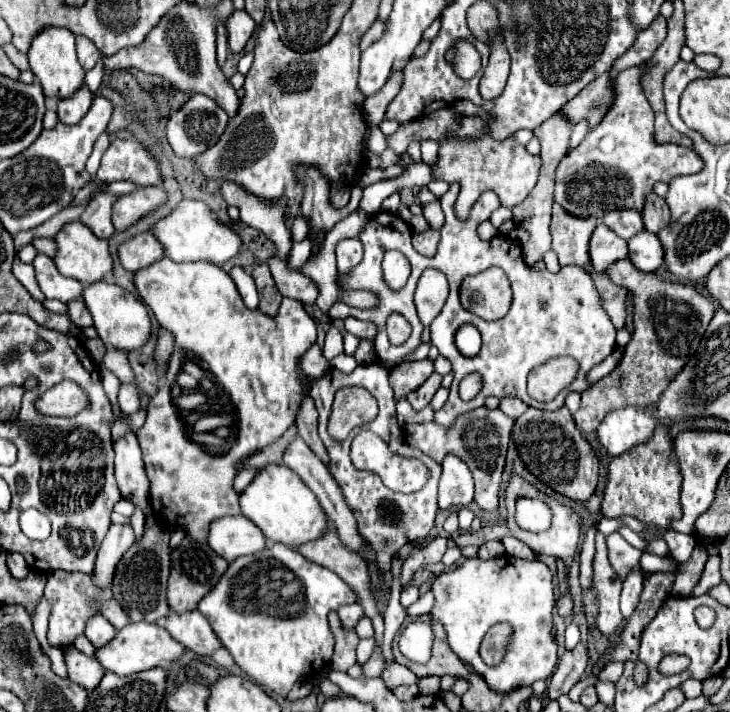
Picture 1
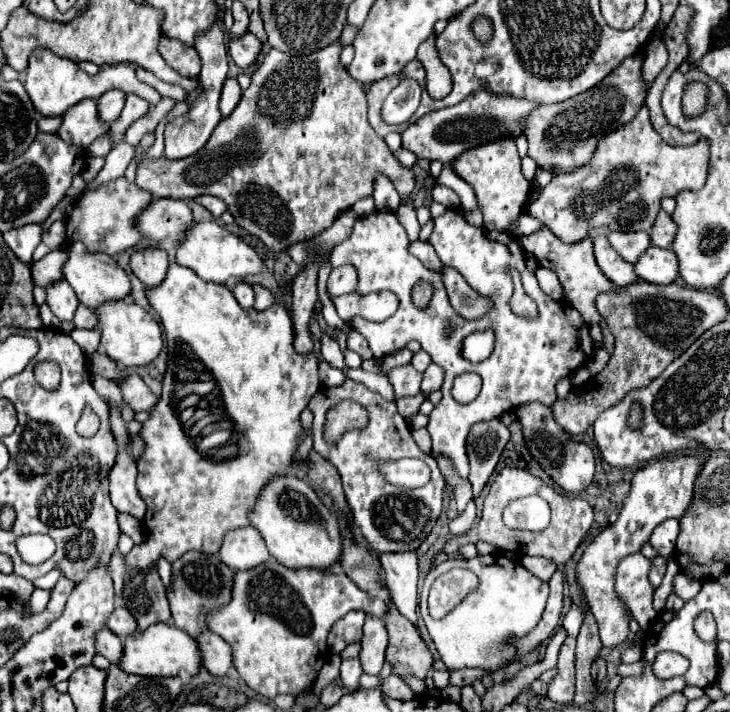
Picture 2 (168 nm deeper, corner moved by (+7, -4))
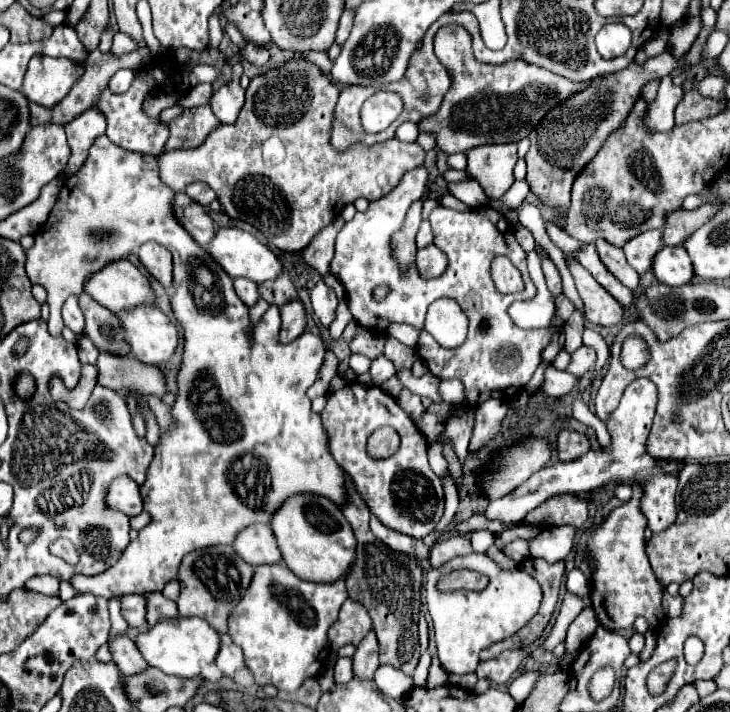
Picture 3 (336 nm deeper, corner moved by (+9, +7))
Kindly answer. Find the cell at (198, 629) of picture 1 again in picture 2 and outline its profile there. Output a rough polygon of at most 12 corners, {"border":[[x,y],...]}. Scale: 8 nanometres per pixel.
{"border":[[215,632],[197,640],[203,666],[215,676],[233,668],[233,650]]}

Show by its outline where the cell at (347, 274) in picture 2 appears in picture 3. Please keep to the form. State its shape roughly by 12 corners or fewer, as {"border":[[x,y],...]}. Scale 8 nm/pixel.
{"border":[[323,281],[311,291],[313,311],[329,327],[337,295]]}

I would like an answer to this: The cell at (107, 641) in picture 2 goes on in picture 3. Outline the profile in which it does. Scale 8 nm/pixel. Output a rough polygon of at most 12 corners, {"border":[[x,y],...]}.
{"border":[[127,633],[109,641],[111,661],[123,675],[147,667]]}

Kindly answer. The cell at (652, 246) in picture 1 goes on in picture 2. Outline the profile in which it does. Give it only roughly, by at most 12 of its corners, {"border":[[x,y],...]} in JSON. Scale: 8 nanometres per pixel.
{"border":[[651,246],[635,274],[651,284],[673,284],[673,250]]}

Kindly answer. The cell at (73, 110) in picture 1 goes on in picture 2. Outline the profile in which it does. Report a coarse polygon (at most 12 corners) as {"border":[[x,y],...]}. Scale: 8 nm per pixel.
{"border":[[83,100],[63,114],[59,136],[89,148],[111,124],[101,124],[95,100]]}

